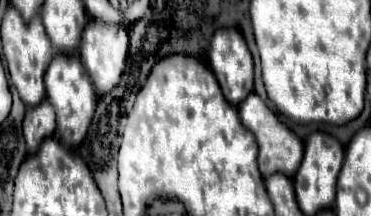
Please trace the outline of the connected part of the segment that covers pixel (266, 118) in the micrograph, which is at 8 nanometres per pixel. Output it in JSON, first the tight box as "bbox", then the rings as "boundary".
{"bbox":[238,93,304,177],"boundary":[[[250,93],[250,97],[246,97],[242,105],[238,105],[238,113],[244,127],[250,129],[256,137],[260,173],[264,177],[272,173],[284,173],[288,177],[294,177],[294,173],[298,171],[298,165],[302,163],[302,153],[304,153],[304,143],[300,141],[300,137],[294,131],[290,131],[284,123],[280,123],[278,117],[266,107],[266,103],[256,93]]]}

